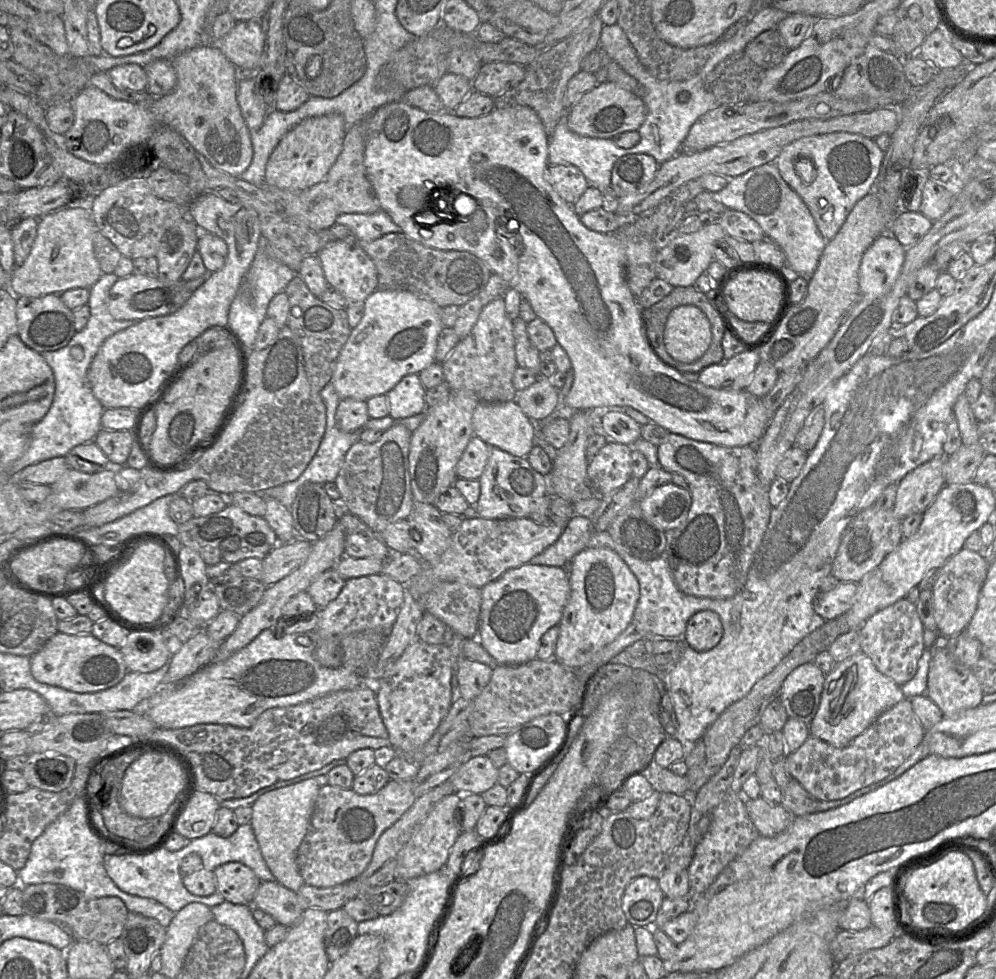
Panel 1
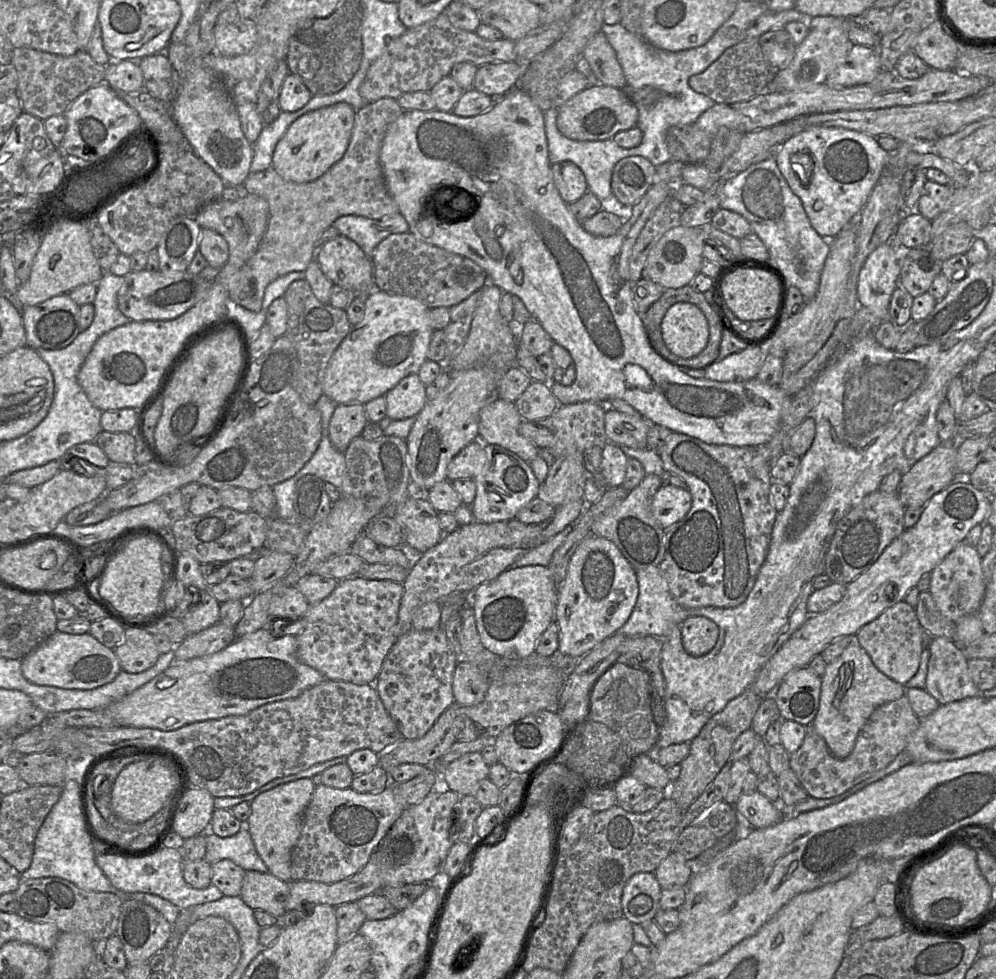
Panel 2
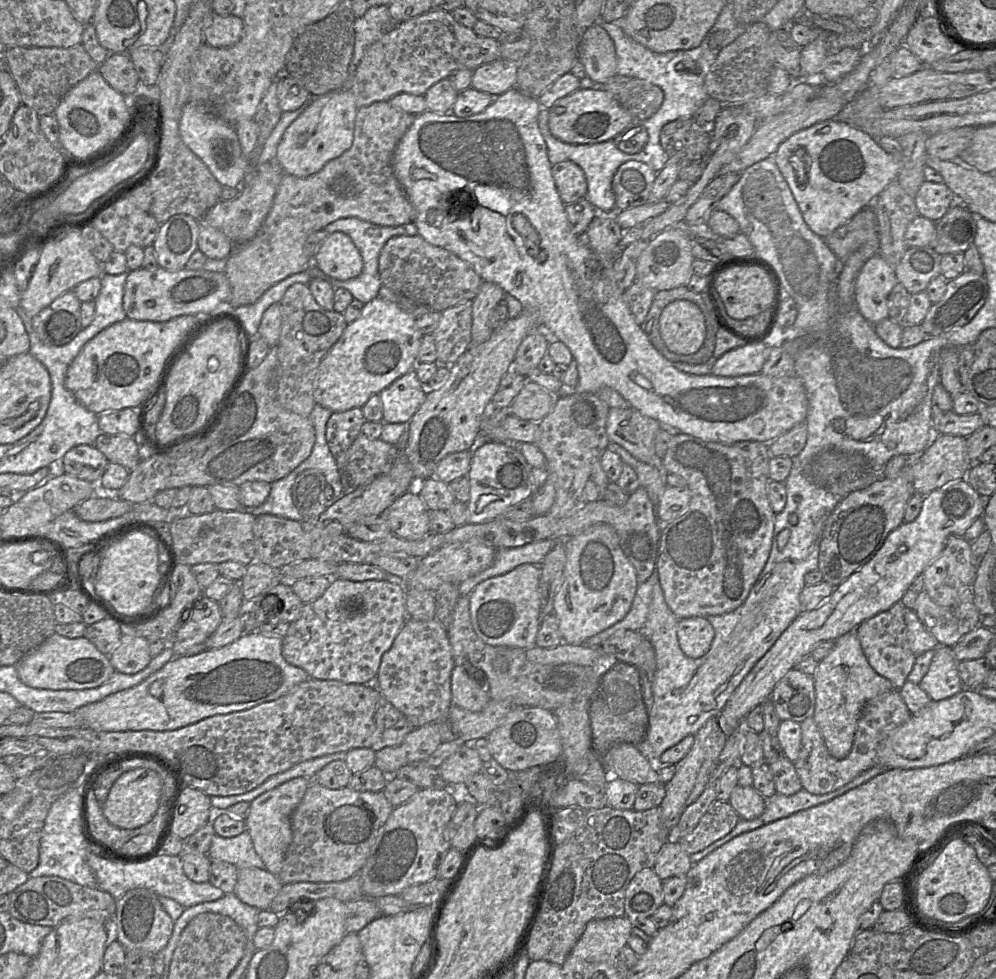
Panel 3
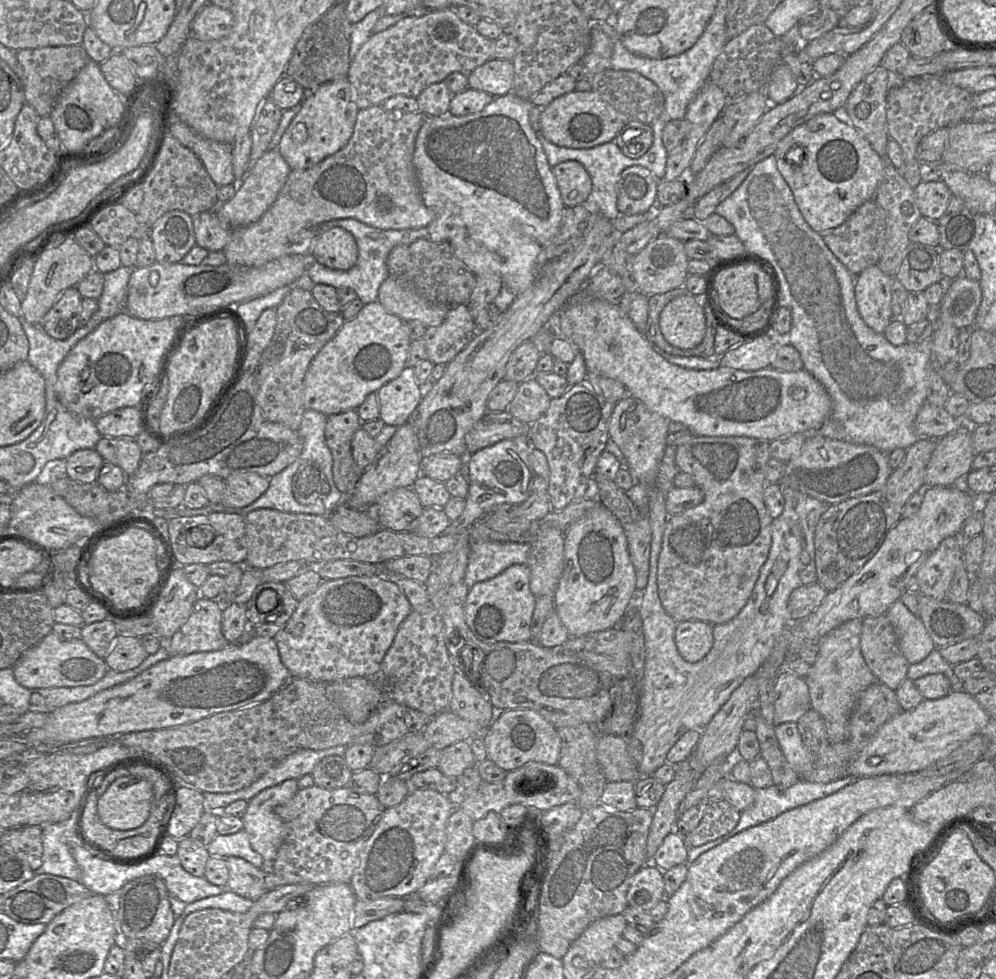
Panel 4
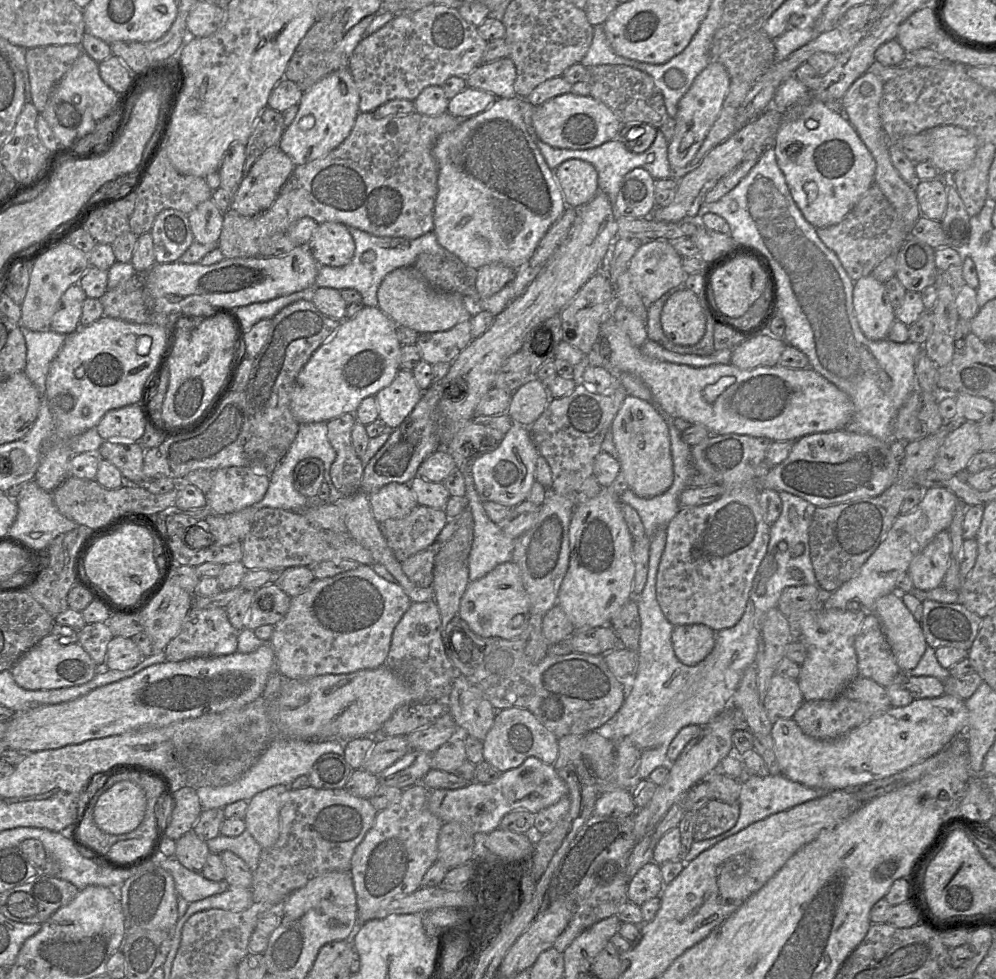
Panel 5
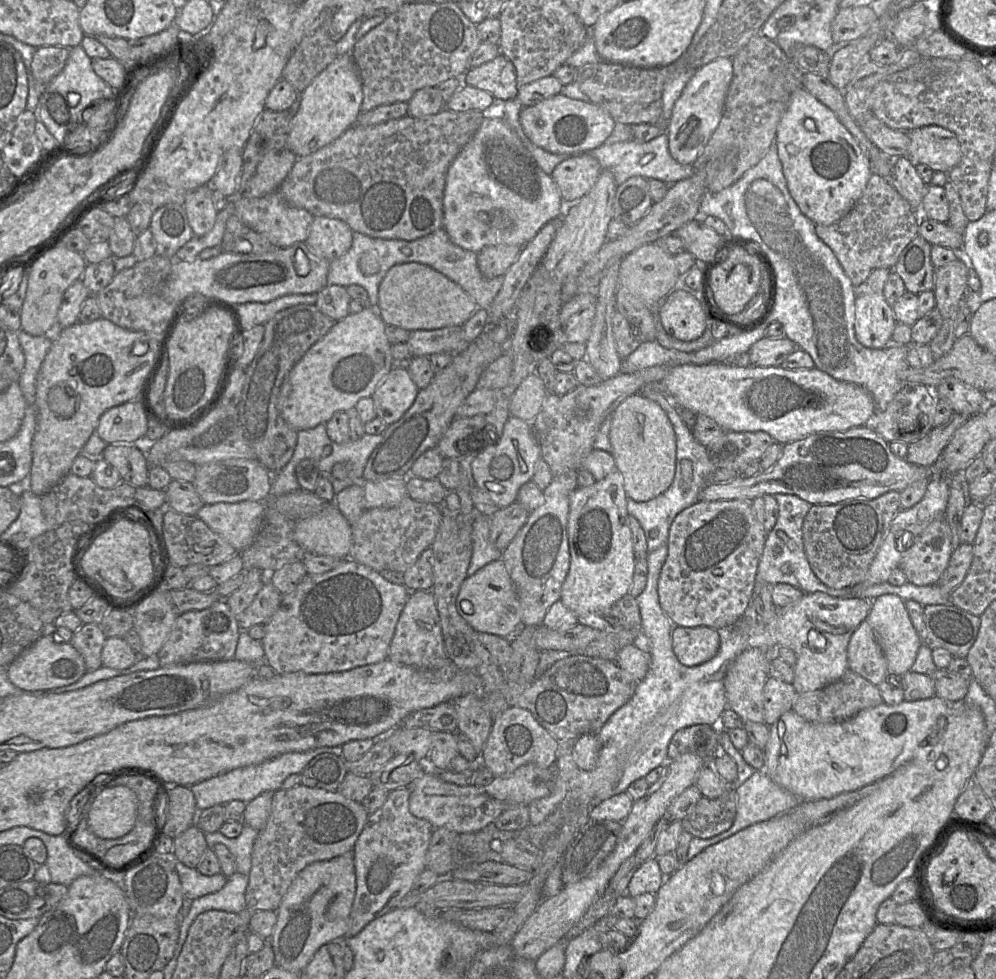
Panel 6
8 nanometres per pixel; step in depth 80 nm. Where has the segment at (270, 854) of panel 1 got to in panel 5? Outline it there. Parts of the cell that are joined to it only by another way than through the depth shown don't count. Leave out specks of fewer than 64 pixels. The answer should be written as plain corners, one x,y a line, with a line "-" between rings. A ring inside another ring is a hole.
276,785
256,794
248,802
246,830
262,848
273,846
280,834
280,808
290,786

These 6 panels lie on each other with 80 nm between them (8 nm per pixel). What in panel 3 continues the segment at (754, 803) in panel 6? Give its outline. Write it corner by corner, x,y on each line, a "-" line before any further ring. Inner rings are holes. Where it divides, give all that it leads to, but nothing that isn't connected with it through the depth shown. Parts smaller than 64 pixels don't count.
873,767
859,774
848,784
827,794
815,795
805,789
801,789
797,793
789,796
775,793
774,795
766,798
765,809
760,817
754,820
745,820
740,818
736,826
727,835
718,839
702,851
689,855
689,858
693,864
696,864
722,845
745,832
751,831
778,819
788,817
801,810
828,802
864,784
885,770
886,769
882,767

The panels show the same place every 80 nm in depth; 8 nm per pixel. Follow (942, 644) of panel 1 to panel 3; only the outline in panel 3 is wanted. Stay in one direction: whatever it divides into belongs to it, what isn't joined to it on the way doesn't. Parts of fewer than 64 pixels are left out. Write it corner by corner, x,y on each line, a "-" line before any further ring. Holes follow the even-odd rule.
938,645
925,676
918,684
932,701
954,696
964,689
952,647

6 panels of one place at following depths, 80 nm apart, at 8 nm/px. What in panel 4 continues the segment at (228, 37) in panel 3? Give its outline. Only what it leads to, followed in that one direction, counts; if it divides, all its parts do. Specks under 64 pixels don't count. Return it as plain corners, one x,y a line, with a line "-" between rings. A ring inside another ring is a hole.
208,3
194,18
190,37
201,41
215,41
230,34
234,25
234,16
230,10
224,10

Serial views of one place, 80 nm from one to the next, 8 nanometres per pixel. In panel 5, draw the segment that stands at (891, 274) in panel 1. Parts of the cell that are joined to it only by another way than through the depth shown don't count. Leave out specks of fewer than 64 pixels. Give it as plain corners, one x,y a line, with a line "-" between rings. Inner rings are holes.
872,275
854,282
853,307
863,334
870,340
886,339
896,320
885,283

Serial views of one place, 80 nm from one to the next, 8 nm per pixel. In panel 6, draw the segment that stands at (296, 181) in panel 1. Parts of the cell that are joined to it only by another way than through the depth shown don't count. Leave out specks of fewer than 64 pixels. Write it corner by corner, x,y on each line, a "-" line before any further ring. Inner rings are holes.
351,54
338,55
303,91
300,107
291,119
286,148
303,157
328,145
356,123
362,101
362,84

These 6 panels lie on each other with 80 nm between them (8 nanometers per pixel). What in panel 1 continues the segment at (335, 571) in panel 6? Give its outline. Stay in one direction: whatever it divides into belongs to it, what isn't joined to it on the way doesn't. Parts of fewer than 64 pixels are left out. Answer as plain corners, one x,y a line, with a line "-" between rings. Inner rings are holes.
381,573
347,579
338,596
325,608
318,609
317,627
309,633
304,633
309,634
314,644
316,659
325,667
338,668
342,665
340,642
345,636
368,629
389,631
390,633
403,604
404,594
403,584

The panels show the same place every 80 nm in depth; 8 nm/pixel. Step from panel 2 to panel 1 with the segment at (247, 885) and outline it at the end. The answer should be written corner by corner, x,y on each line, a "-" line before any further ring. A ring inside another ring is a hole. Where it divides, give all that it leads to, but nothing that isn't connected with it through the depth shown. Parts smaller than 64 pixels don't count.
261,881
252,906
268,913
277,923
287,927
296,924
304,912
296,892
277,881

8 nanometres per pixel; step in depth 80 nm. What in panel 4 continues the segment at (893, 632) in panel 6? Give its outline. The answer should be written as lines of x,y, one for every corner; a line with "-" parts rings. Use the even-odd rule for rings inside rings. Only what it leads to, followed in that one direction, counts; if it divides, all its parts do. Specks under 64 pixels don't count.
900,599
889,607
885,615
895,628
900,649
909,664
921,662
936,648
920,617
913,614

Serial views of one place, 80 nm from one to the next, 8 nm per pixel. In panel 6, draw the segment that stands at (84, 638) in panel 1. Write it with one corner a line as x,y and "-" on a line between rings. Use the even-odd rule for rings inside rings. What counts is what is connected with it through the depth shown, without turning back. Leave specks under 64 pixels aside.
41,636
6,668
8,679
16,687
30,693
45,693
73,684
86,673
85,662
71,643
57,644
46,636

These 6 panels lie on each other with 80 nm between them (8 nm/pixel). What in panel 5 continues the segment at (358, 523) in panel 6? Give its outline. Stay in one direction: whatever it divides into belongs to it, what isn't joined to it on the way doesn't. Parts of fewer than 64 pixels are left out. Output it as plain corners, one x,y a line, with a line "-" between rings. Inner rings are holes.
418,504
403,518
381,522
380,530
395,558
402,563
434,545
448,520
444,509

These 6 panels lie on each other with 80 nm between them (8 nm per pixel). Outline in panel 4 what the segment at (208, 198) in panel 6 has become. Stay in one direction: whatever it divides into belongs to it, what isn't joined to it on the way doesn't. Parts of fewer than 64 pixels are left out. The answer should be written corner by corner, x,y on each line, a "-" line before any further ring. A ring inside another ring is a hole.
214,210
192,216
196,244
209,252
223,251
229,241
230,229
217,217

